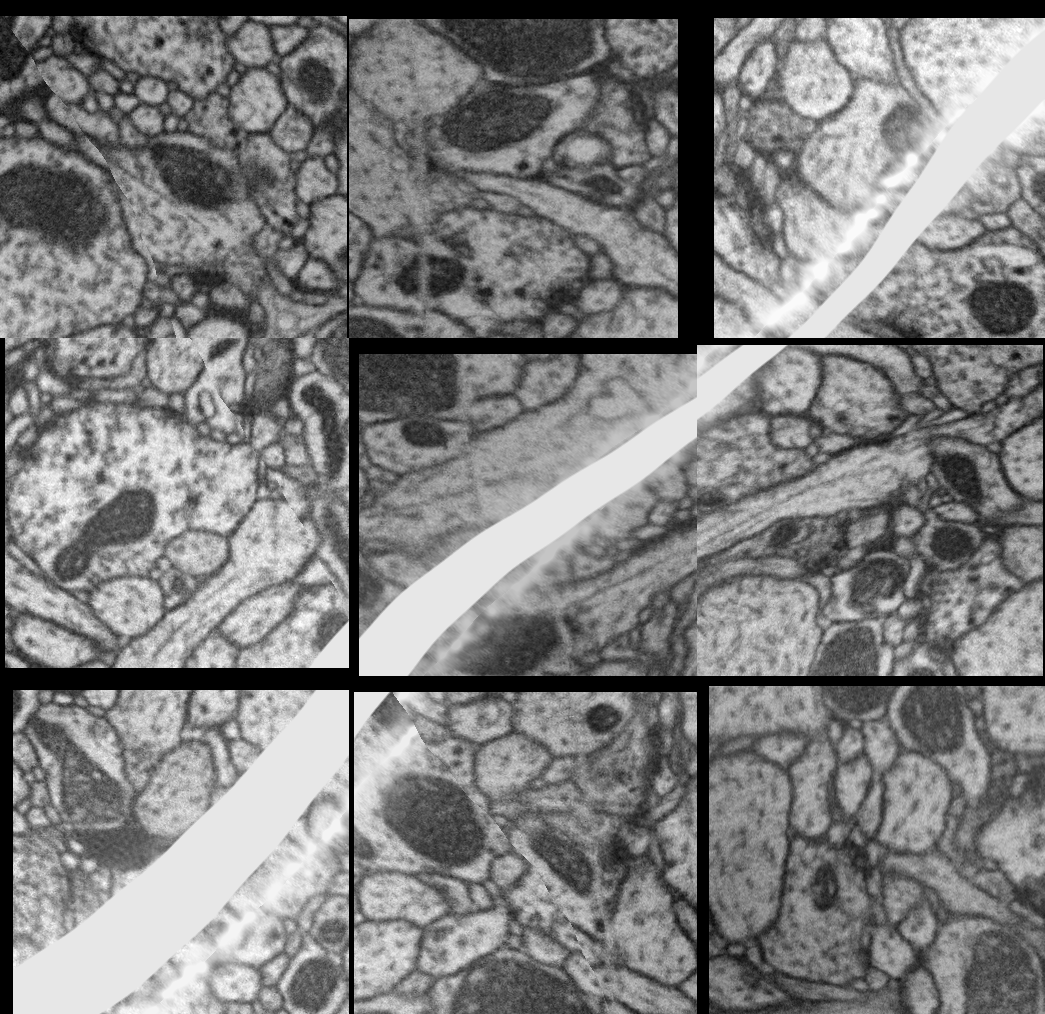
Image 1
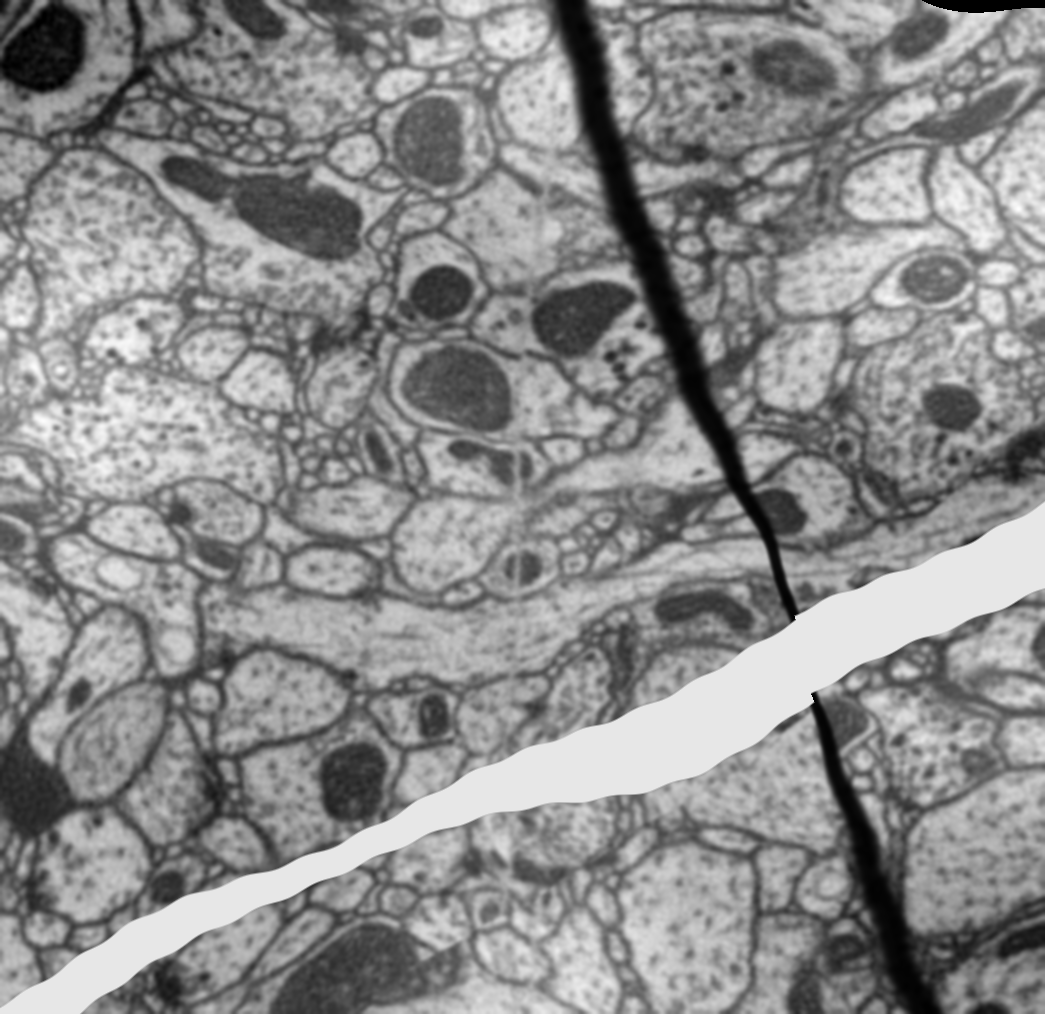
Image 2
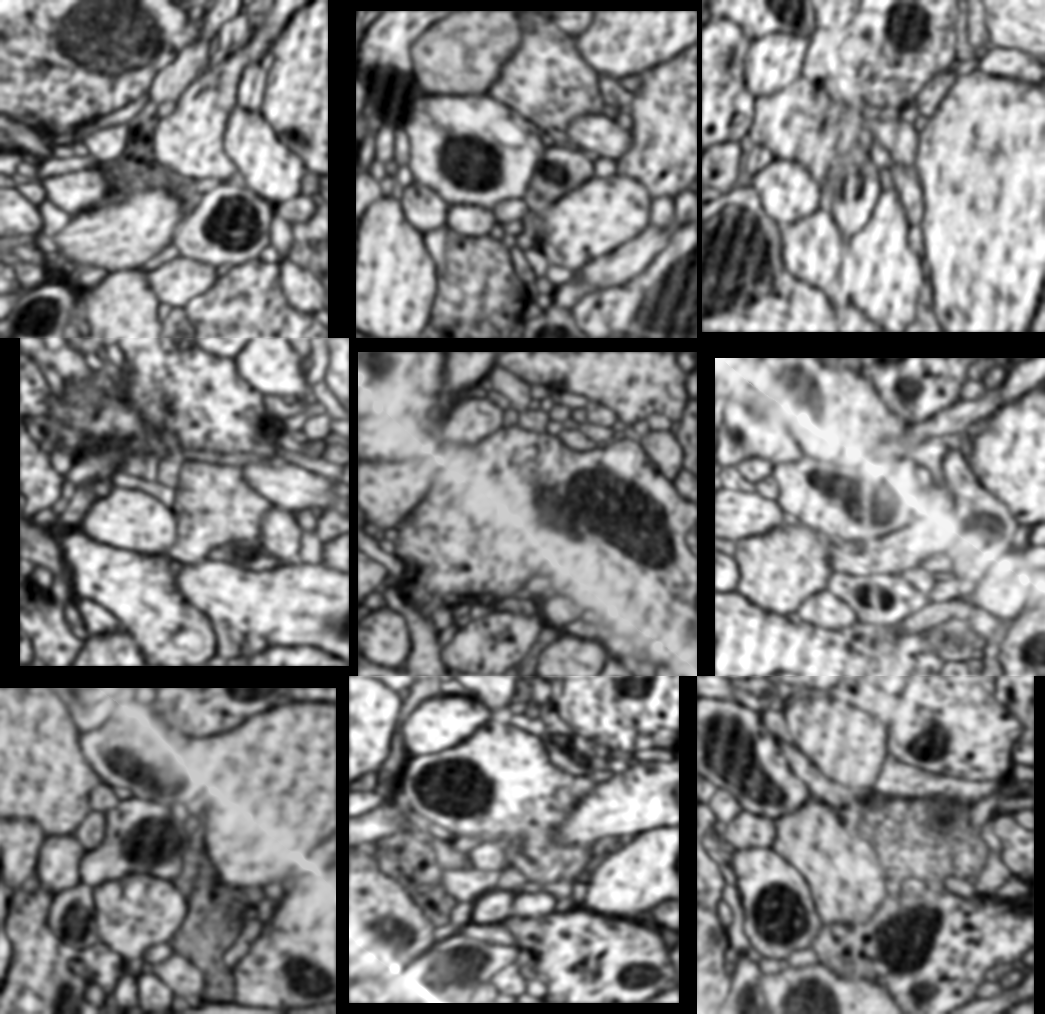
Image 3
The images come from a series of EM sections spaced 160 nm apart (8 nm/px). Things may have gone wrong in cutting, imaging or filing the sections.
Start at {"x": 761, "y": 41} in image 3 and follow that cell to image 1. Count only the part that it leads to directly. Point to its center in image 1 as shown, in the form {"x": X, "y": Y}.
{"x": 505, "y": 765}

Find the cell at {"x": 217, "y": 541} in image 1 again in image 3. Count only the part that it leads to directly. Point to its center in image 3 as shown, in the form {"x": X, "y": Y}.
{"x": 216, "y": 506}

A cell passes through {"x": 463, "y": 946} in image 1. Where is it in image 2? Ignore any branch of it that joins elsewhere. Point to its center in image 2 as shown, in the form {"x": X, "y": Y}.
{"x": 303, "y": 931}

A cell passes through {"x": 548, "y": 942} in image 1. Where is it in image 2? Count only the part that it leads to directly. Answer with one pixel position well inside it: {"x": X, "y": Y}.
{"x": 396, "y": 900}

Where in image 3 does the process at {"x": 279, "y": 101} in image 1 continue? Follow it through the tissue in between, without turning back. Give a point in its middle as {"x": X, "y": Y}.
{"x": 663, "y": 448}

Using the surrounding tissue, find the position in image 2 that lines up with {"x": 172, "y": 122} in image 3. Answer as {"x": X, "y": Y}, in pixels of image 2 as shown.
{"x": 872, "y": 176}

